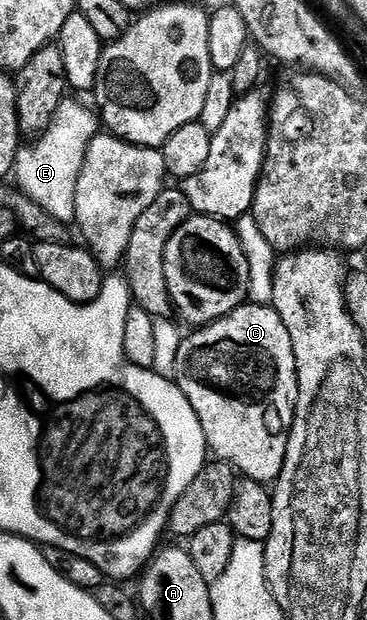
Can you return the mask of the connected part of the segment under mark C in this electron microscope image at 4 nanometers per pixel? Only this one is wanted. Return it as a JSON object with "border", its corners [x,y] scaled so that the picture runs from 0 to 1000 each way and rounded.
{"border":[[[665,490],[649,494],[632,506],[613,508],[602,516],[540,527],[529,535],[512,537],[496,547],[482,566],[474,618],[493,626],[493,632],[515,645],[515,652],[526,652],[526,665],[537,665],[537,677],[548,677],[548,690],[559,697],[564,724],[594,744],[619,745],[662,771],[687,771],[695,777],[738,781],[757,773],[766,755],[777,748],[782,702],[790,700],[793,685],[804,676],[804,647],[815,637],[815,621],[809,619],[809,587],[798,568],[798,548],[787,548],[787,529],[777,529],[777,523],[757,503],[749,502],[747,494],[736,490]]]}

